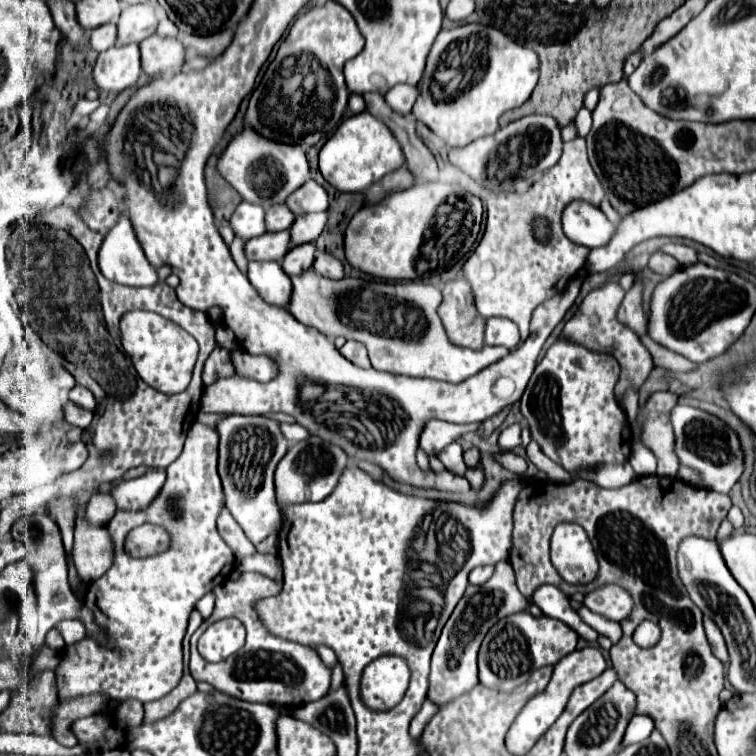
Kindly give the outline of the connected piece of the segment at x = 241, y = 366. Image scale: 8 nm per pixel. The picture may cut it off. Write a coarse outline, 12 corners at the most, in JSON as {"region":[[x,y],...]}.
{"region":[[235,348],[233,364],[243,376],[268,382],[279,374],[271,356]]}

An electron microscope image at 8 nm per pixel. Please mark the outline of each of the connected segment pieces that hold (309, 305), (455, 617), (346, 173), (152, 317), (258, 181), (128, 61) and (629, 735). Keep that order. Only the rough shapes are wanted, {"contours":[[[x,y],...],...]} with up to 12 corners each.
{"contours":[[[291,276],[287,310],[375,370],[459,384],[507,348],[455,346],[423,282]],[[507,560],[469,586],[431,658],[439,706],[471,690],[489,628],[529,602]],[[367,110],[319,152],[339,192],[365,192],[403,164],[391,130]],[[127,312],[121,342],[155,390],[189,386],[199,348],[153,312]],[[251,128],[219,158],[243,200],[269,208],[309,178],[303,148]],[[139,44],[101,52],[95,84],[123,92],[141,76]],[[633,716],[623,746],[645,740],[655,728],[651,716]]]}

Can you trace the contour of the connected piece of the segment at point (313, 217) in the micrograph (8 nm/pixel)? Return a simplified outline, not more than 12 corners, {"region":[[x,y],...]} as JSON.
{"region":[[327,212],[297,216],[291,246],[315,242]]}

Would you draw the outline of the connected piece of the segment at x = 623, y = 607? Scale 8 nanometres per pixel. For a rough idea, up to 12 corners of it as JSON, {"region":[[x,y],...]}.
{"region":[[605,584],[585,596],[591,612],[621,622],[633,610],[631,594]]}

